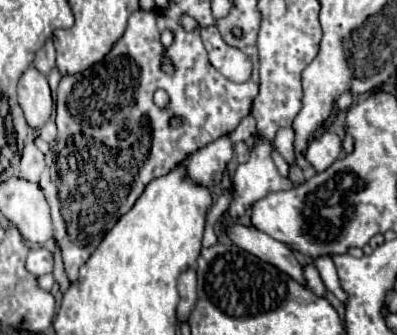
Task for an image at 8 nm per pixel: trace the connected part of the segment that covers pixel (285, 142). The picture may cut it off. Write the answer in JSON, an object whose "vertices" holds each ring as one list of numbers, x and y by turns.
{"vertices":[[282,127,276,131,276,137,274,137,274,143,276,143,276,149,280,151,280,155,290,163,294,165,296,163,296,155,294,155,294,131,290,127]]}

